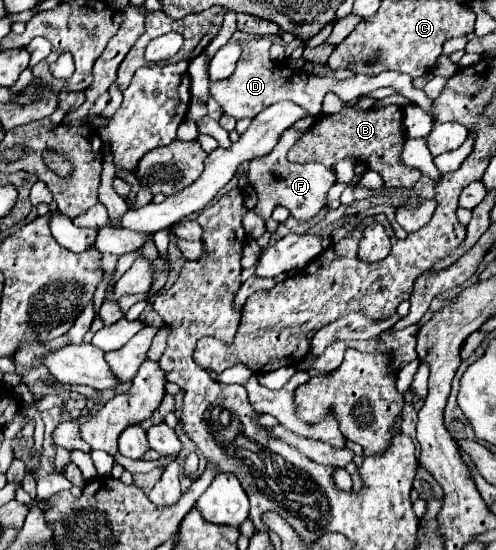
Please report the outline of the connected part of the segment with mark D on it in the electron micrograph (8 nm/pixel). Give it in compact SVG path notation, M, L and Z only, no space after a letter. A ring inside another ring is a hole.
M256 38L256 40L242 40L238 42L242 48L242 56L236 64L234 76L218 80L212 84L212 98L222 106L224 114L242 120L242 118L254 118L258 112L262 112L266 106L280 102L280 100L292 100L298 106L302 106L308 116L316 116L320 114L322 108L322 100L326 96L326 92L336 92L340 100L350 102L362 94L374 92L376 88L382 86L394 86L402 96L406 96L410 102L414 102L416 106L424 108L426 112L430 112L432 116L432 100L428 100L428 96L424 94L424 90L416 88L412 84L412 78L398 74L398 72L380 72L376 76L354 76L348 78L344 82L334 80L334 78L318 78L315 74L307 73L302 69L282 68L280 64L272 62L268 50L270 50L270 38Z

